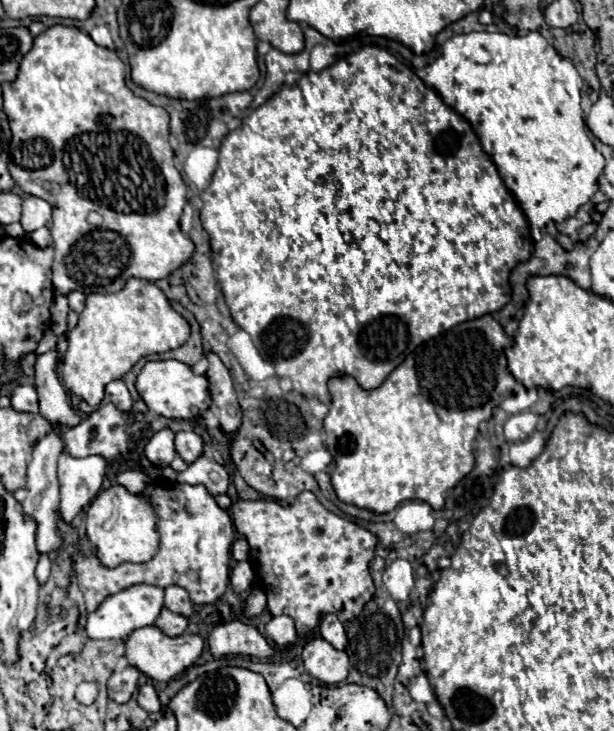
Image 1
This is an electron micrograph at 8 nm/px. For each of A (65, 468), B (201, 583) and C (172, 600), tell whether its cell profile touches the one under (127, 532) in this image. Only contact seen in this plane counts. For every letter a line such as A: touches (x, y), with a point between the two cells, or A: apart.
A: touches (97, 494)
B: touches (129, 561)
C: apart

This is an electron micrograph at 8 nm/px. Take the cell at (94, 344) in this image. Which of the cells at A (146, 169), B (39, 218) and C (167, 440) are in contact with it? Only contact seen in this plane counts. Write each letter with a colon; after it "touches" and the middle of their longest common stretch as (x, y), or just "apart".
A: touches (123, 286)
B: apart
C: apart

